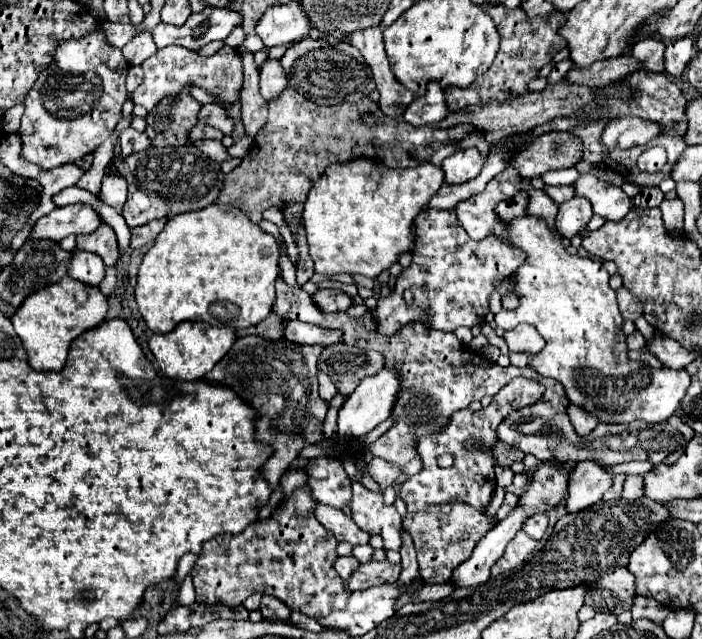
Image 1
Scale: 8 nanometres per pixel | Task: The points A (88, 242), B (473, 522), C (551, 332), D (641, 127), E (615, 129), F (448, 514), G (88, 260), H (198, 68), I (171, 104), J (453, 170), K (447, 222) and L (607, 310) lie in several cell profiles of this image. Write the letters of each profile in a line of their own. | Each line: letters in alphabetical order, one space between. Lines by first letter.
A
B F
C L
D E
G
H
I
J
K

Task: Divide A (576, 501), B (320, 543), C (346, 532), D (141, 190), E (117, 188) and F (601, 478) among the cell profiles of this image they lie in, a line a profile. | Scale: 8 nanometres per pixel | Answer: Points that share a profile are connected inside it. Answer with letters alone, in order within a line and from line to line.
A F
B
C
D
E

